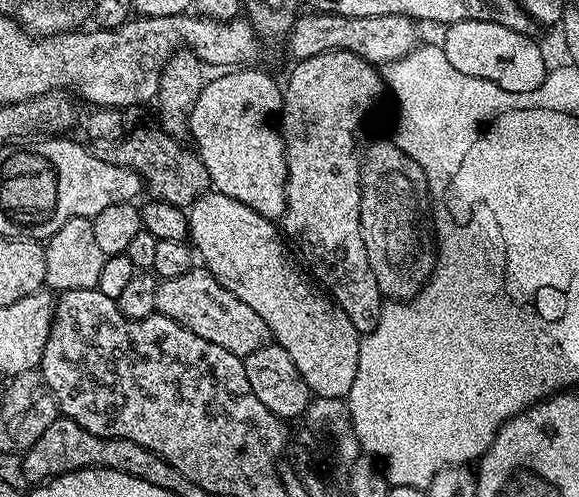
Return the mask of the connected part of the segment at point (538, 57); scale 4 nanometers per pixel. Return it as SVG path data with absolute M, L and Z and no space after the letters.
M456 22L445 29L446 37L440 40L440 46L460 70L460 74L472 74L472 78L484 78L500 90L509 92L531 92L546 80L548 65L542 48L533 39L533 35L516 30L496 22Z

